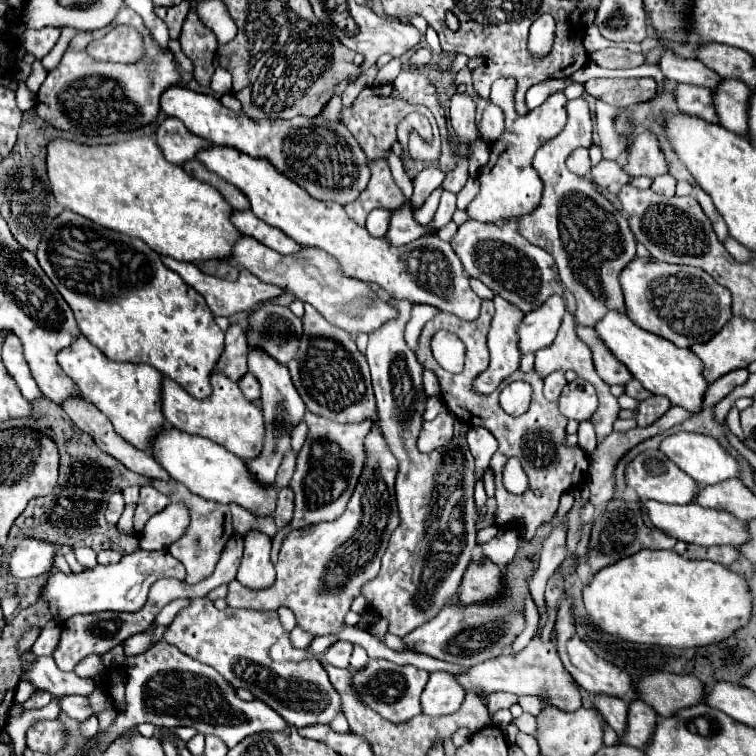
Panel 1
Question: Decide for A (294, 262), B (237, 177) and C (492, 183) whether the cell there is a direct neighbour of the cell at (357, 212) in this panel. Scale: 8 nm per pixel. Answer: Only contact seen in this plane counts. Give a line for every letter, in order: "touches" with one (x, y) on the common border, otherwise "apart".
A: apart
B: touches (352, 218)
C: apart

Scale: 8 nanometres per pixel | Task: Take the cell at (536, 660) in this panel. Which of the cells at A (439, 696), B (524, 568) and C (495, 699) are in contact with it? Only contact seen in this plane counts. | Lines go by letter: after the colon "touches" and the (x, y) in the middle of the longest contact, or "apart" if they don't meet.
A: touches (460, 684)
B: touches (485, 661)
C: touches (504, 691)

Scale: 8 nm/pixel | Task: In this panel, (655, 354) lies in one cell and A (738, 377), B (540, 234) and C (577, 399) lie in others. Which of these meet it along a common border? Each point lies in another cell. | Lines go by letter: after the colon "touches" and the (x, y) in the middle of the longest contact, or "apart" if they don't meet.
A: touches (704, 395)
B: touches (616, 311)
C: apart

